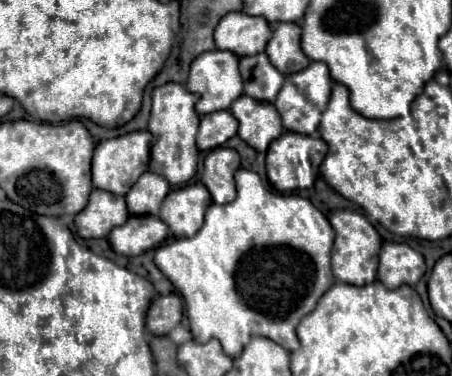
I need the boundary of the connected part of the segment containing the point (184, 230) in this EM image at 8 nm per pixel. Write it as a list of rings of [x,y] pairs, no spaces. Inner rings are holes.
[[[201,182],[189,184],[167,194],[167,198],[161,204],[159,218],[167,222],[173,236],[193,236],[203,226],[203,214],[209,204],[209,190]]]

